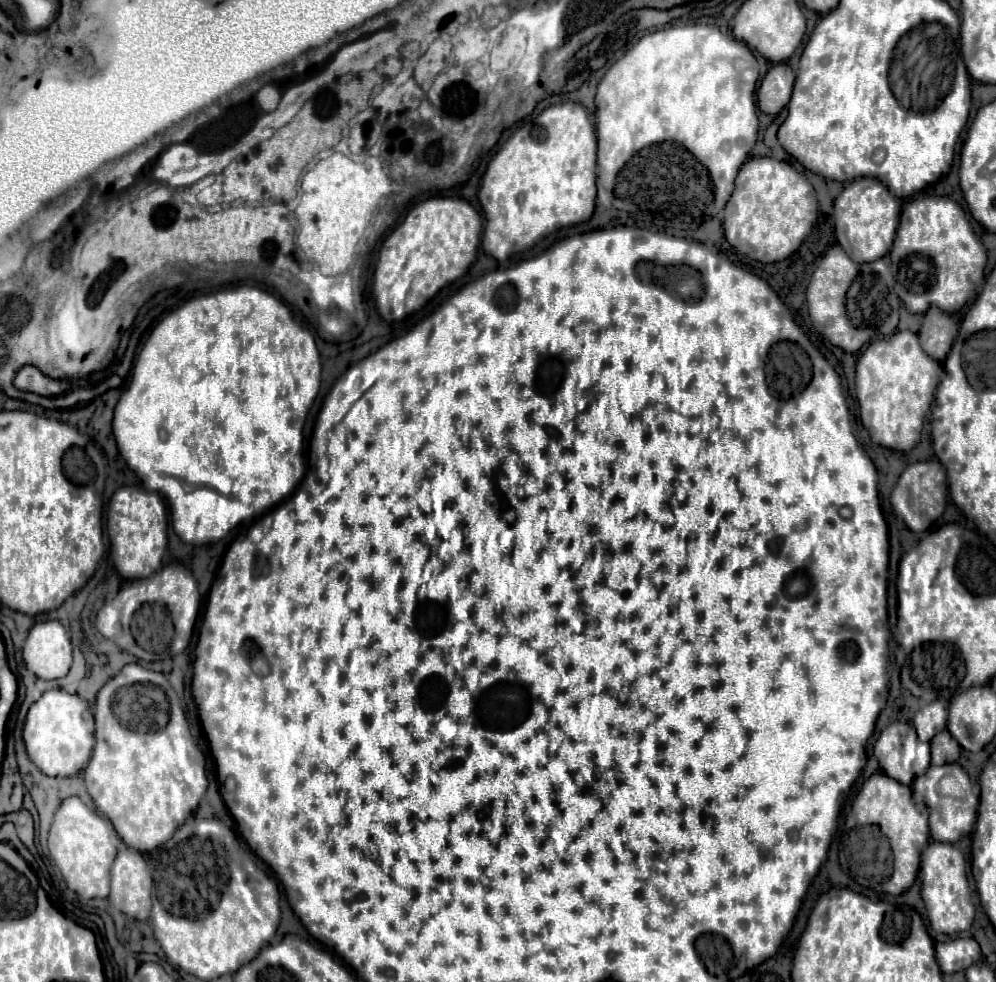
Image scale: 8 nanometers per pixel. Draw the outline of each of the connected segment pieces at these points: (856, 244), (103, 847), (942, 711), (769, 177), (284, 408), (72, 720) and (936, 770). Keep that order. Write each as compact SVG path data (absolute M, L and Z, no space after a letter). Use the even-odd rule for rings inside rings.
M858 178L850 182L834 200L836 240L852 260L874 262L890 252L900 216L900 202L876 178Z
M78 796L62 800L50 826L48 850L72 892L82 898L108 898L110 868L116 856L116 848L118 836L106 816L100 816L98 812L84 806Z
M934 700L920 708L912 720L918 738L922 742L930 742L938 732L946 728L946 706L940 700Z
M750 158L740 168L736 188L724 210L724 236L742 254L758 262L778 262L798 250L818 216L812 186L790 164L774 158Z
M242 286L236 290L222 290L210 296L200 296L194 300L188 300L184 306L168 314L150 334L144 348L140 350L134 370L132 370L132 382L128 390L120 396L116 410L114 410L114 438L120 450L120 456L126 460L126 464L134 471L144 484L146 490L158 490L158 494L166 500L170 514L172 514L172 526L174 532L186 542L186 544L210 544L222 540L232 528L236 528L240 522L262 516L266 510L275 508L292 496L305 475L305 465L302 462L302 426L306 420L306 414L320 390L320 354L314 344L314 336L308 328L302 328L290 308L272 296L270 292L264 292L260 288Z
M48 690L28 710L24 724L24 744L30 760L46 776L74 776L90 760L94 748L94 716L88 702L64 690Z
M944 764L944 766L930 766L926 774L918 776L912 784L912 796L916 802L926 804L930 812L930 836L932 840L938 842L958 842L962 836L966 836L976 822L976 808L978 808L978 798L972 794L972 784L968 774L960 764ZM950 776L954 778L956 786L964 790L966 796L960 796L958 790L950 790L950 794L942 794L942 778Z

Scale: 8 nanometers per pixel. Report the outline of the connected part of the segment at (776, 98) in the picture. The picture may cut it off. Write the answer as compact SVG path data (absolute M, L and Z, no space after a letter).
M776 64L772 66L764 80L760 82L760 88L756 92L758 96L758 108L764 114L776 116L782 108L788 106L794 86L794 72L788 64Z

